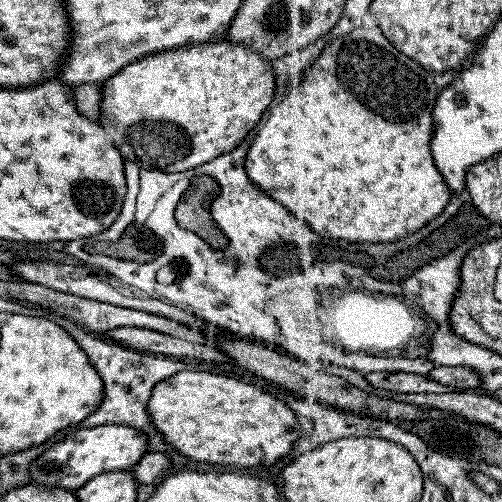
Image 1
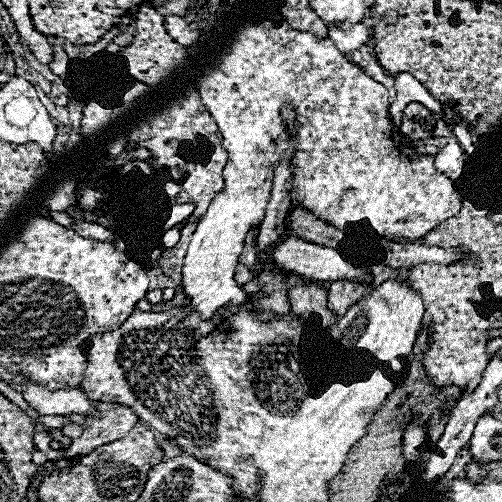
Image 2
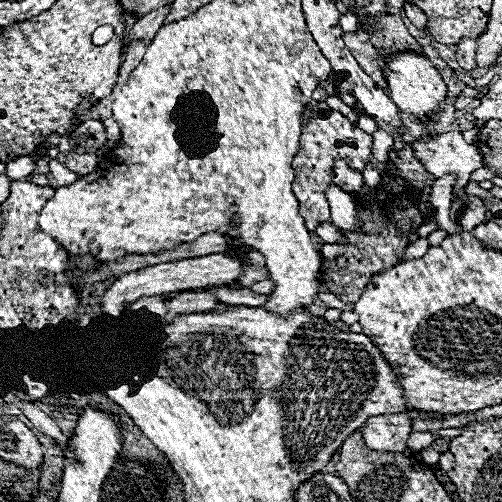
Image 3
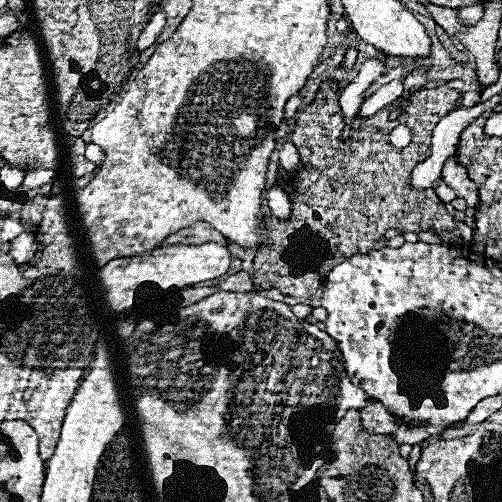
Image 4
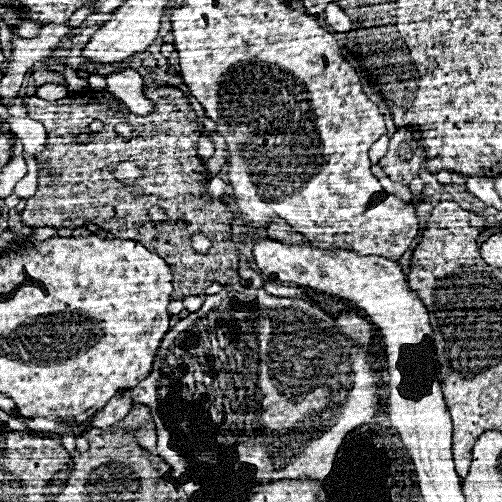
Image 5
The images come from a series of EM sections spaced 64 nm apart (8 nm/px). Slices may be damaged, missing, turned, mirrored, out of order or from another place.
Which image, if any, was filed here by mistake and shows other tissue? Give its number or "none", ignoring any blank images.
1

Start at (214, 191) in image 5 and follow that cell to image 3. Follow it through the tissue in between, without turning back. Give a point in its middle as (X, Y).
(327, 233)

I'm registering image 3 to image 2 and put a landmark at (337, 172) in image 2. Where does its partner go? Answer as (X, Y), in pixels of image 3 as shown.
(176, 194)

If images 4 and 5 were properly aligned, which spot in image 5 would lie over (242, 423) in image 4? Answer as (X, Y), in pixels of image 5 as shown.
(239, 418)

